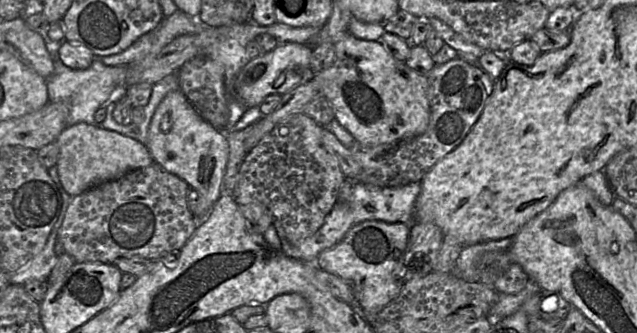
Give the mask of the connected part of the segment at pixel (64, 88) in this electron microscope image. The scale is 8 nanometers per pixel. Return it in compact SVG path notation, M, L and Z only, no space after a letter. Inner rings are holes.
M60 58L53 61L54 72L46 79L48 98L50 102L63 102L69 107L68 126L85 122L103 127L95 121L94 115L101 105L106 102L112 91L125 79L127 66L110 66L95 59L91 66L84 70L74 70L63 64Z

